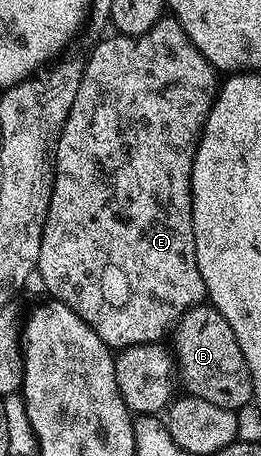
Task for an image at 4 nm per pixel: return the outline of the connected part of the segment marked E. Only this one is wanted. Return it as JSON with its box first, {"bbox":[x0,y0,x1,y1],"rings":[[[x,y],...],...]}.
{"bbox":[37,17,221,349],"rings":[[[173,17],[158,19],[149,29],[140,35],[112,34],[112,39],[103,39],[91,51],[87,64],[82,64],[81,85],[77,85],[77,97],[69,109],[69,117],[59,134],[55,146],[55,184],[49,201],[49,209],[41,237],[41,257],[37,268],[38,278],[43,278],[43,287],[50,298],[57,303],[64,303],[81,321],[85,321],[112,349],[137,346],[142,343],[158,344],[162,335],[172,330],[180,317],[190,307],[200,306],[207,299],[207,286],[201,281],[197,269],[197,253],[193,237],[193,213],[191,212],[191,174],[193,161],[199,148],[199,137],[209,117],[209,109],[215,104],[215,96],[221,86],[220,76],[214,65],[207,60],[189,41],[185,29]]]}

